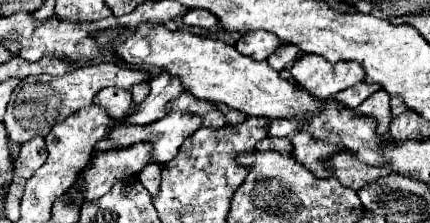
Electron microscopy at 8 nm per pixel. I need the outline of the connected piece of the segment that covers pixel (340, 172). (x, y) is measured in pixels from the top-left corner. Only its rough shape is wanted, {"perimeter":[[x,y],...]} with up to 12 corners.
{"perimeter":[[350,150],[328,158],[334,176],[352,190],[388,176],[386,166],[370,166]]}

